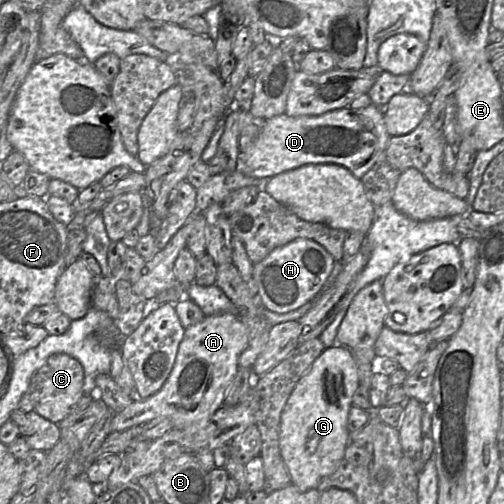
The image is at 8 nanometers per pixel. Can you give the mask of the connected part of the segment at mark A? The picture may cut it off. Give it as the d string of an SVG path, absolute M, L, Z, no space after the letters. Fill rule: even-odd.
M223 312L215 315L206 316L201 322L194 324L185 329L183 340L181 341L176 357L174 367L162 388L147 399L134 399L132 403L122 412L117 413L111 423L111 433L122 432L131 427L142 426L156 418L167 418L173 424L173 429L187 429L193 424L211 417L219 408L224 405L225 396L233 383L239 368L239 357L248 346L248 336L246 327L241 318L232 312Z

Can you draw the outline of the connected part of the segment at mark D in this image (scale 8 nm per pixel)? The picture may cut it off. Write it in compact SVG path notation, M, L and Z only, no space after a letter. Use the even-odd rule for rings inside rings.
M372 103L361 109L347 106L316 116L291 117L283 113L265 120L264 128L255 141L239 152L237 170L252 178L269 180L280 173L308 164L336 164L347 168L356 178L361 179L385 150L390 137L386 129L384 108Z

